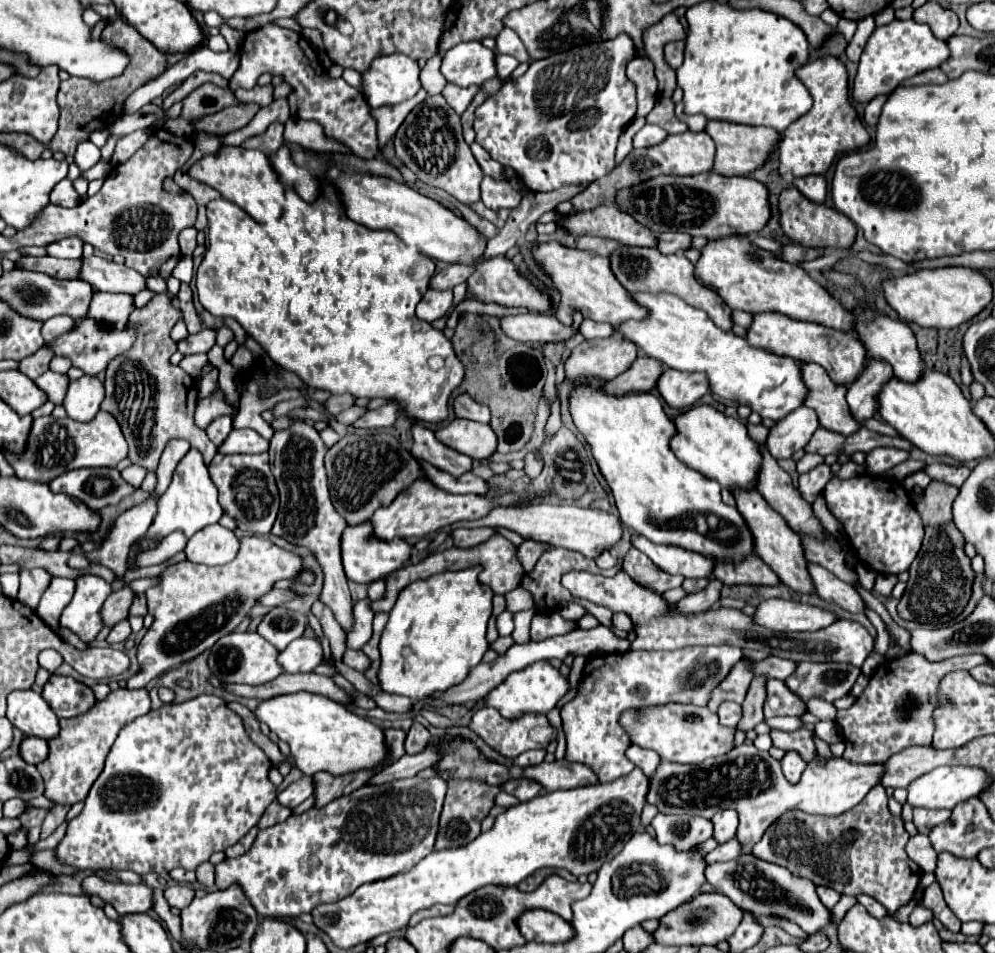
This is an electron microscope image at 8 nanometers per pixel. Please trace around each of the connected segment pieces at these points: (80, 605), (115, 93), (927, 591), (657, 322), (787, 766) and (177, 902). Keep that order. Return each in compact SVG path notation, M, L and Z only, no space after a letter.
M79 575L71 603L61 613L61 625L77 633L85 643L91 643L101 631L99 609L111 593L111 585L99 575Z
M123 19L109 21L101 33L101 41L109 43L113 47L121 47L121 51L125 49L129 55L129 65L125 67L125 71L119 77L107 79L105 83L93 83L91 79L77 79L77 77L69 77L67 81L61 81L59 131L55 133L53 143L49 143L49 147L51 147L51 151L63 151L67 157L75 155L77 145L83 141L89 141L89 135L93 131L109 129L123 115L125 99L141 85L163 75L167 69L167 57L161 55L161 51L157 51L145 37L139 35L139 31L135 27L131 27Z
M931 481L915 505L925 523L925 539L917 559L909 567L907 589L897 607L901 619L917 621L921 625L945 627L949 621L959 617L969 603L975 571L971 569L971 559L965 555L965 537L961 531L957 531L951 515L951 505L957 493L959 489L953 485Z
M635 293L633 297L649 309L649 317L645 321L627 321L625 325L615 327L615 331L625 339L631 339L641 351L645 351L645 355L659 359L677 371L705 373L715 395L747 405L751 411L773 421L783 419L805 403L807 387L801 379L801 367L797 361L755 349L735 333L721 331L705 311L689 307L677 295Z
M787 751L785 757L781 759L781 765L783 765L785 777L787 777L791 783L797 783L807 763L801 759L801 755L797 755L797 751Z
M173 885L173 887L167 887L163 893L165 893L165 899L171 907L183 909L189 905L195 891L189 885Z

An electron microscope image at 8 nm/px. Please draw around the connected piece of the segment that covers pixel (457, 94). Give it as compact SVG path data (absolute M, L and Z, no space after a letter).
M449 83L443 89L443 97L447 99L447 103L461 115L465 111L465 107L469 107L469 103L473 101L473 97L477 95L479 87L457 87L453 83Z

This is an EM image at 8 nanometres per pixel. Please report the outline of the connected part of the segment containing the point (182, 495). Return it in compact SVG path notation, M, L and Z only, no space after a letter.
M189 449L189 453L179 461L179 465L177 465L177 469L173 473L173 481L171 481L169 489L161 495L157 505L159 505L159 513L153 519L149 531L131 545L131 551L129 551L129 565L131 565L131 569L137 569L133 563L135 563L137 555L143 551L141 549L141 541L143 539L147 539L147 541L161 541L161 539L165 539L173 531L183 531L185 537L191 537L199 529L203 529L207 525L213 525L213 523L217 523L223 517L223 507L217 501L217 487L211 481L207 465L205 465L205 461L203 461L203 457L201 457L201 453L197 449Z

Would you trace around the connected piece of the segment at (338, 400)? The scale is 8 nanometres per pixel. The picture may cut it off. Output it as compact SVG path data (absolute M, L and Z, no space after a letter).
M333 395L333 397L327 399L325 409L329 413L333 413L333 415L339 415L341 411L345 411L345 409L349 409L353 405L355 405L355 397L353 395Z

